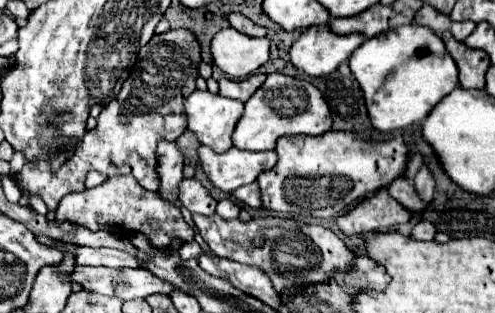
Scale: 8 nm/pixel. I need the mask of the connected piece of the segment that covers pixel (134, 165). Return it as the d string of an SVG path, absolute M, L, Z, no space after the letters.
M170 29L162 35L154 35L142 49L132 69L132 75L124 81L124 87L116 101L108 103L98 117L98 127L86 131L76 155L52 175L48 163L40 167L28 167L20 171L20 187L32 195L44 199L50 211L54 211L60 199L68 193L82 191L86 173L96 169L106 177L134 175L138 183L148 191L158 191L158 159L156 145L160 139L178 139L186 131L184 99L196 91L196 77L200 65L200 43L190 29Z

